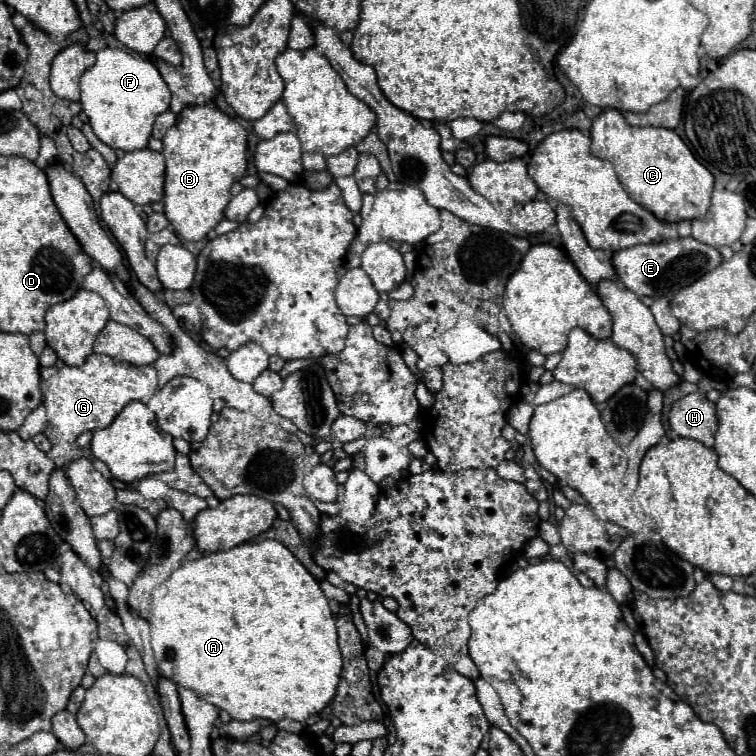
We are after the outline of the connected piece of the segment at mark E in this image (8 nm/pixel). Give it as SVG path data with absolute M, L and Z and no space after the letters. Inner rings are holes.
M675 238L659 244L637 244L631 248L617 250L611 256L615 278L631 292L639 296L667 296L673 298L675 292L693 284L703 274L711 272L721 262L719 252L713 246L701 244L695 238Z

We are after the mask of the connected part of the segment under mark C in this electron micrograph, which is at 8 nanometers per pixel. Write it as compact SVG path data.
M605 108L593 120L591 154L613 162L621 184L633 200L665 220L705 216L711 204L714 177L695 158L676 132L663 126L631 126L617 108Z

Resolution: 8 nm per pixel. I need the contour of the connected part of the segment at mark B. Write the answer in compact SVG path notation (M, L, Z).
M189 104L177 116L177 122L163 136L163 156L167 160L165 178L165 216L183 241L199 241L224 219L225 206L231 198L231 184L247 170L247 130L231 116L211 104Z

